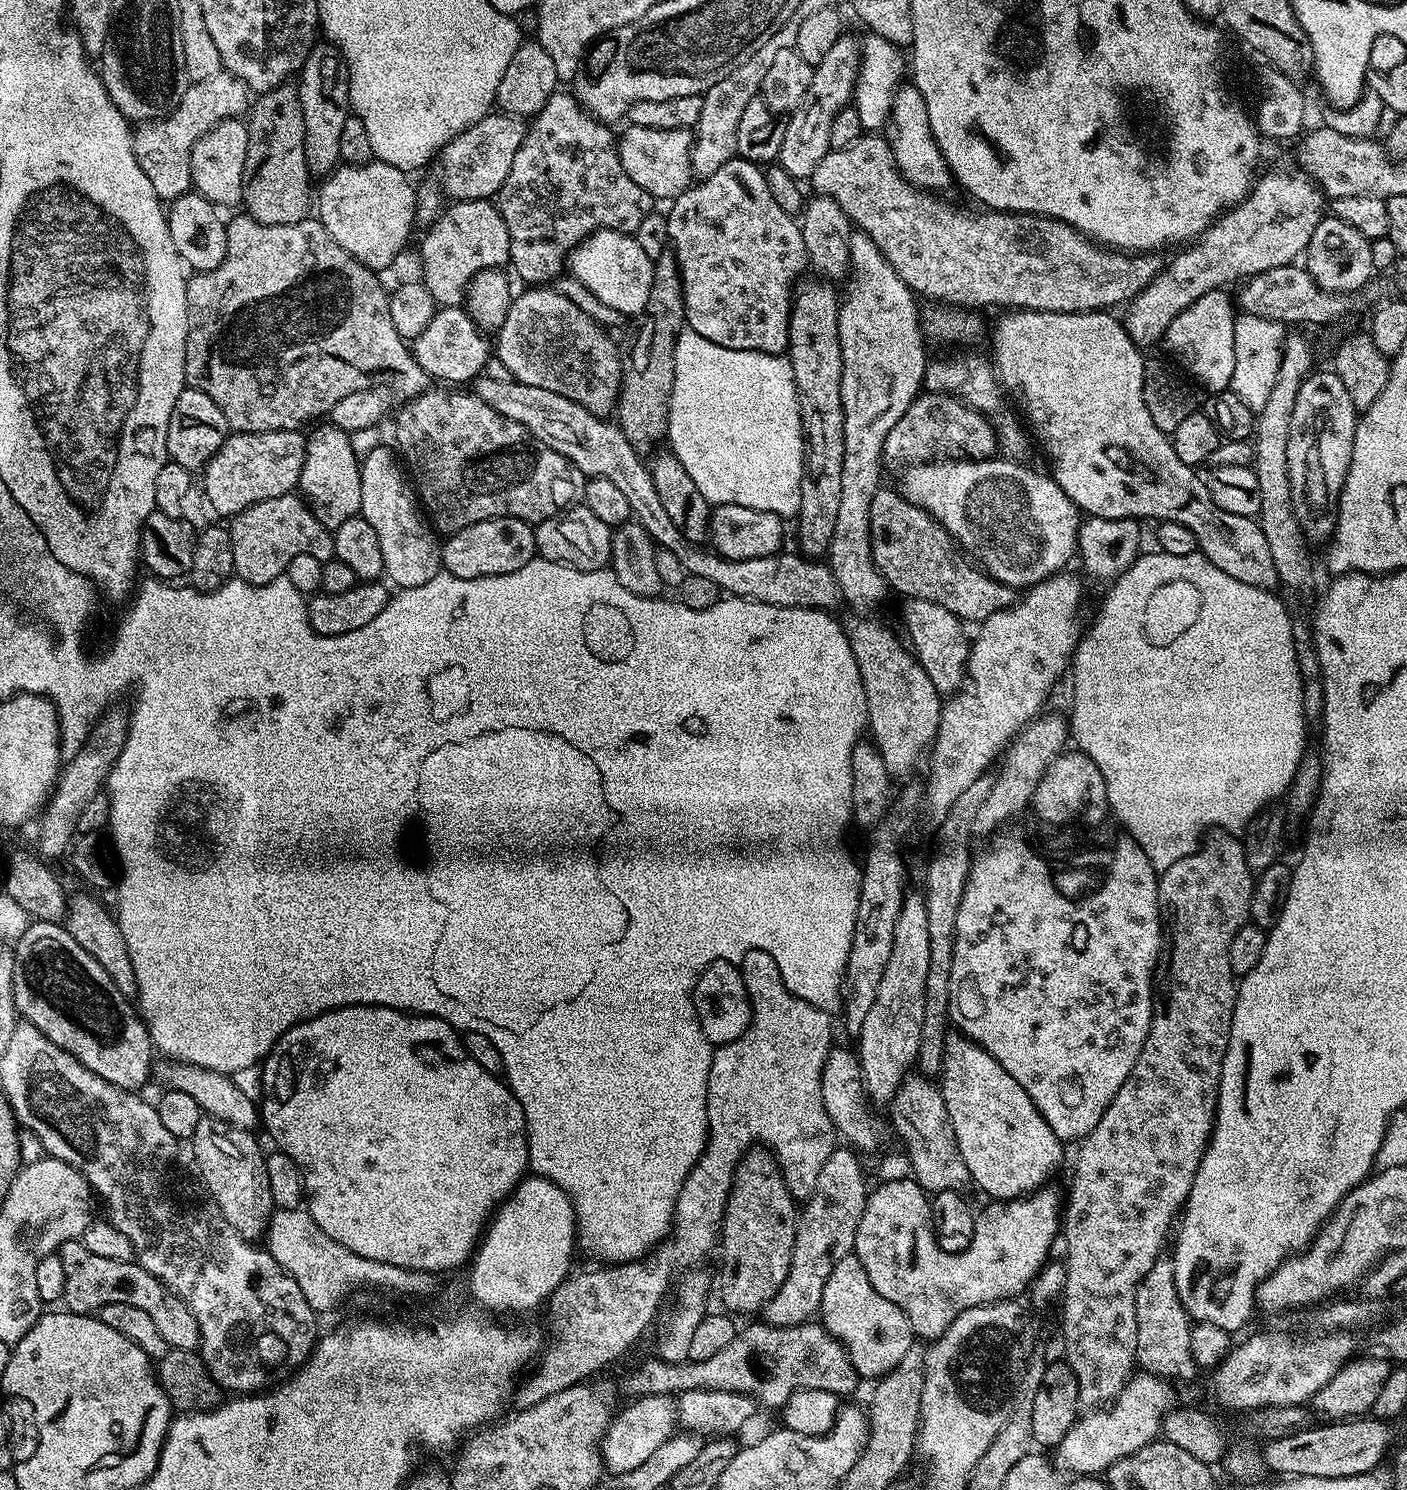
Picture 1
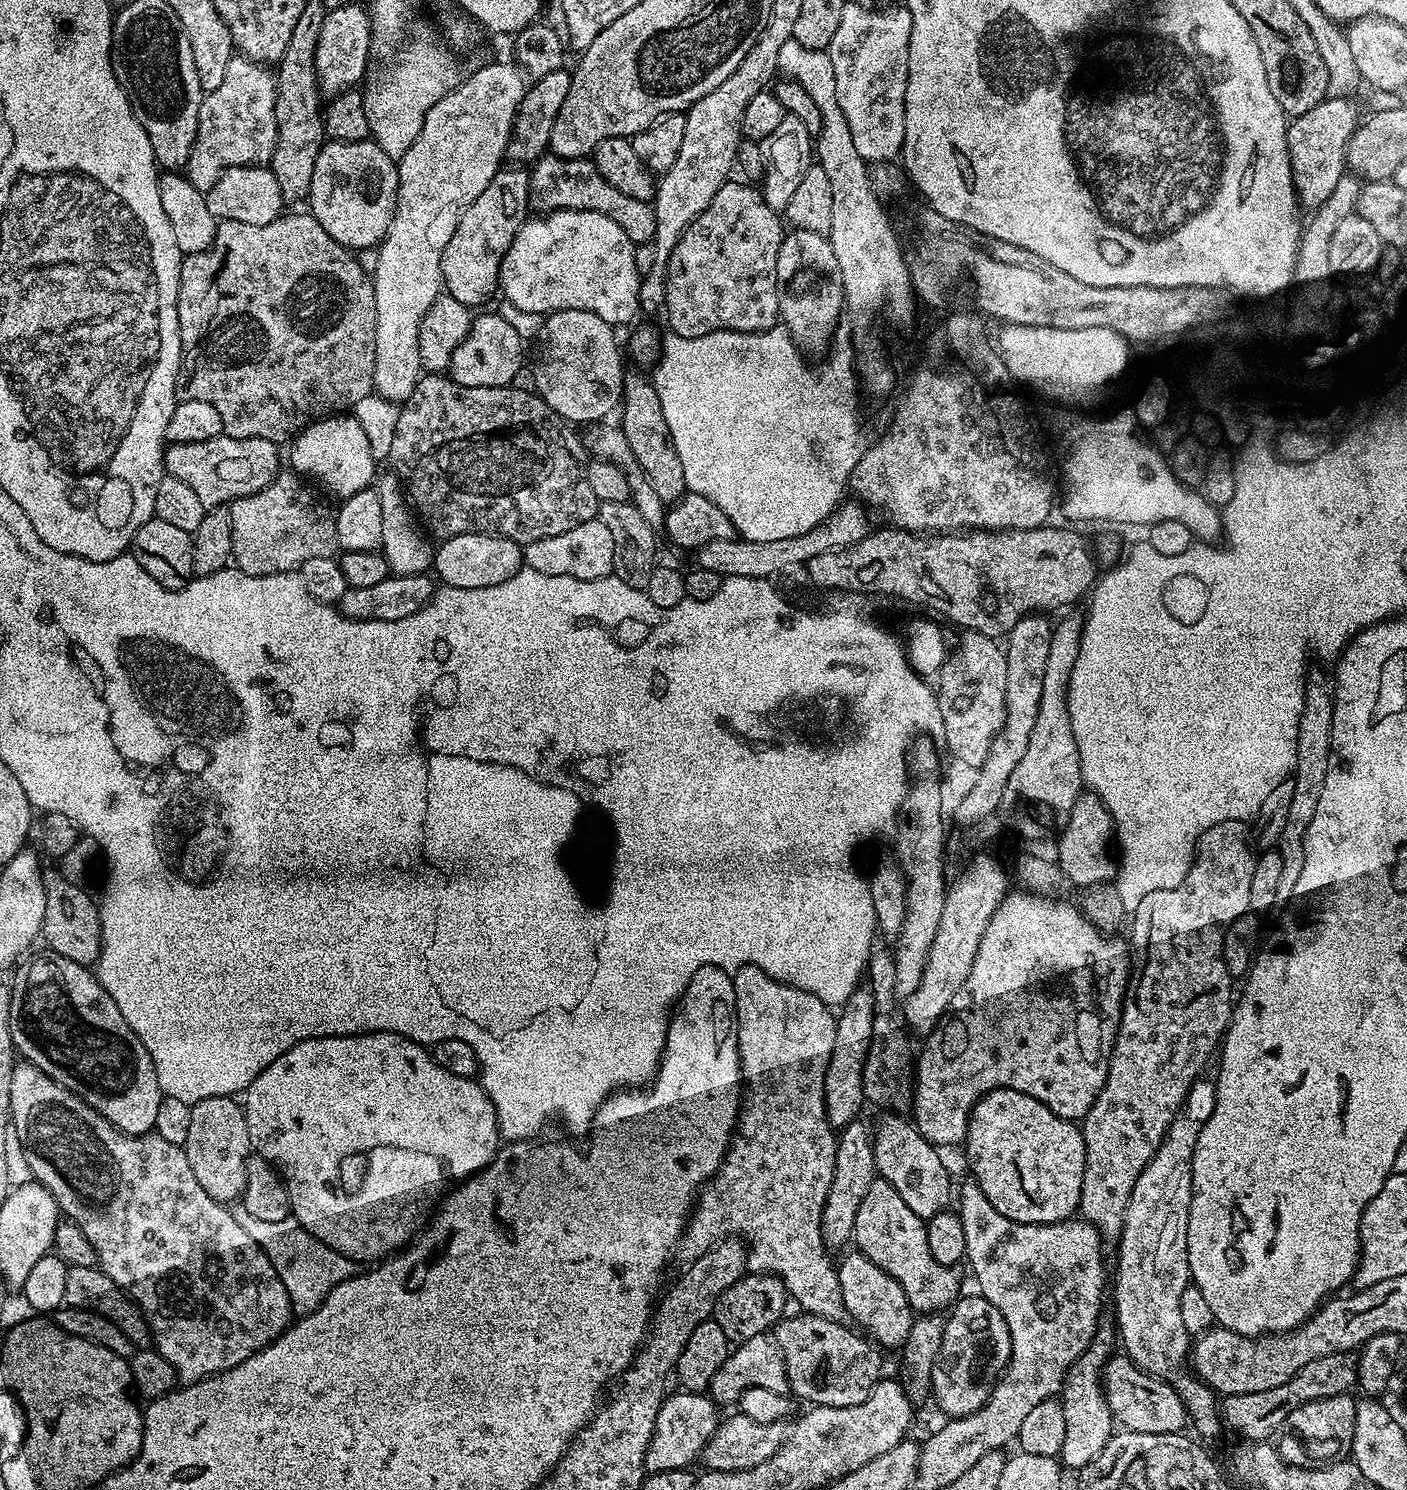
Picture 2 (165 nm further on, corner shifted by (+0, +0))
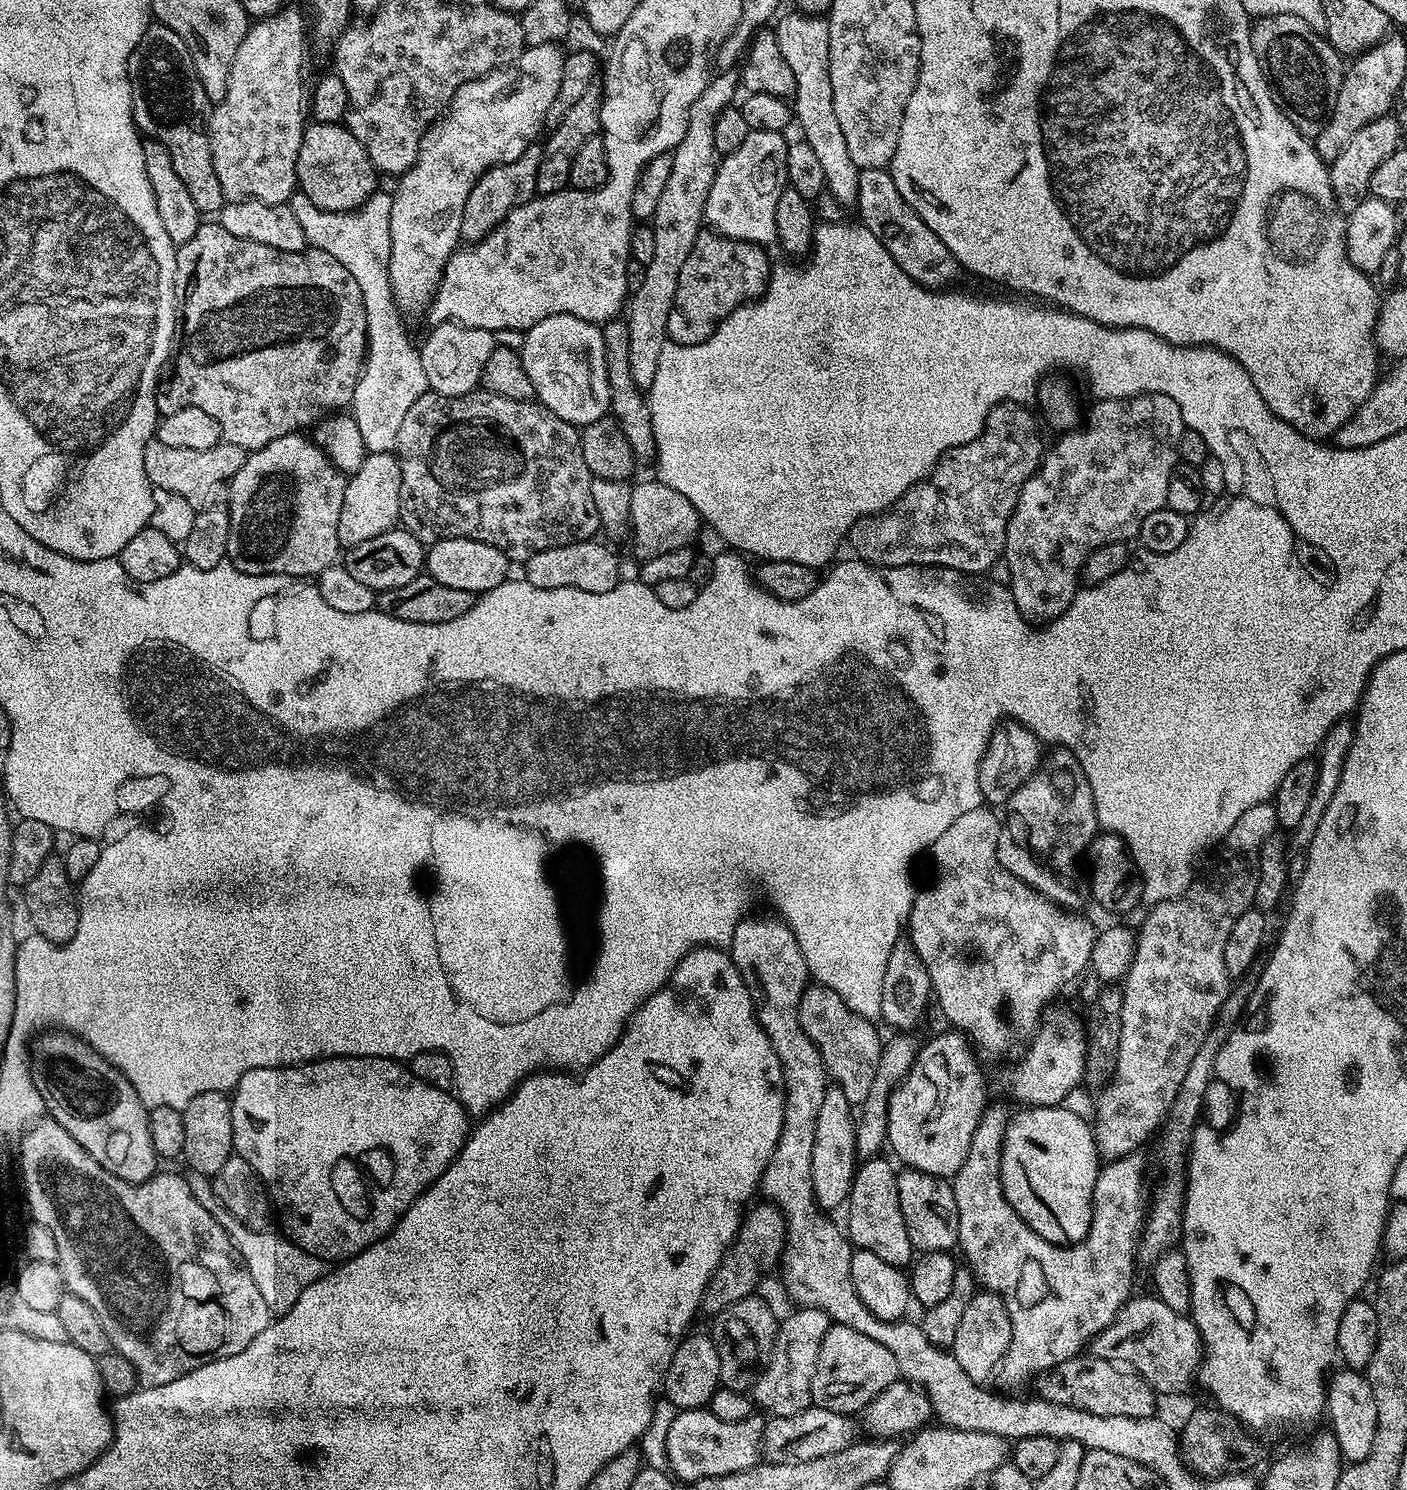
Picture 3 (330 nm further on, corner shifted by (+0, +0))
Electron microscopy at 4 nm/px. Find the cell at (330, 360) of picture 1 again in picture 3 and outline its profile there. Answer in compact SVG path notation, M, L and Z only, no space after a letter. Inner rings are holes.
M204 222L201 223L198 234L190 238L190 242L179 245L176 249L176 298L178 343L170 360L172 373L169 374L168 381L166 376L163 382L156 385L156 410L160 416L169 416L174 414L174 410L183 408L206 410L206 414L210 414L210 418L218 422L223 443L233 444L249 453L257 452L262 446L274 442L274 438L308 430L304 428L313 423L312 428L329 414L347 409L351 405L367 350L366 312L363 310L362 294L354 278L330 254L313 247L303 252L283 252L274 246L262 246L246 238L234 238L234 234L230 234L230 230L226 230L219 222Z

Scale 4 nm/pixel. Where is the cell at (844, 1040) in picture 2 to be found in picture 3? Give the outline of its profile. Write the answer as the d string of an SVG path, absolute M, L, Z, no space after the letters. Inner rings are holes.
M829 1086L826 1090L826 1098L822 1098L822 1107L818 1109L818 1122L814 1126L812 1181L816 1202L821 1209L836 1208L840 1203L841 1207L848 1199L858 1167L856 1122L854 1106L848 1101L846 1094L842 1094L842 1090L838 1087Z

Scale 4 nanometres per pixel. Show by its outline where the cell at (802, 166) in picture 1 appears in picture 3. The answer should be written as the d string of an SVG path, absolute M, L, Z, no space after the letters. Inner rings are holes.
M749 131L746 142L716 165L714 182L706 194L704 224L711 231L731 240L768 246L776 240L774 210L778 210L780 192L786 186L786 154L789 141L784 132Z

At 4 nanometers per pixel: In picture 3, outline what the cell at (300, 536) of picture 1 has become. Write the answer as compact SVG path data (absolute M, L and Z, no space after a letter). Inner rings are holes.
M291 432L282 438L274 438L274 442L262 446L257 452L247 453L244 457L242 470L238 470L238 474L234 474L227 485L228 501L226 501L226 507L228 509L228 517L230 518L227 559L230 561L232 567L238 569L240 572L245 572L251 576L299 576L301 578L316 578L319 577L322 570L326 570L331 564L337 563L338 557L341 555L342 545L338 538L338 514L342 514L342 498L346 494L348 482L345 473L332 464L332 460L324 452L321 445L315 439L311 438L311 440L307 440L304 436L307 435L300 432Z

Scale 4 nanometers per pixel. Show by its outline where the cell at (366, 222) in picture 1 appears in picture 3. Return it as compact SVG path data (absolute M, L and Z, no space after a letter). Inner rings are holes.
M309 123L300 139L298 162L296 163L296 183L299 191L306 194L315 206L324 211L354 212L377 191L378 173L372 167L362 142L354 138L352 131L343 123Z

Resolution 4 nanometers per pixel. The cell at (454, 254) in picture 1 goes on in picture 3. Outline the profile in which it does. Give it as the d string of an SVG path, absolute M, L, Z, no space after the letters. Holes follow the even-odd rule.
M539 143L530 144L514 162L497 164L489 172L484 172L482 178L478 178L474 190L470 190L470 198L466 198L466 210L462 210L461 241L475 242L490 235L518 205L525 204L537 195L538 162L542 162L543 157L543 147Z

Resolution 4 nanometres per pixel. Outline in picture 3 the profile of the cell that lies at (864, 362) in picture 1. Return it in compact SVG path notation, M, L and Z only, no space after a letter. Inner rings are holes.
M795 10L789 12L789 16L781 15L775 21L774 31L778 38L778 46L781 48L786 62L790 62L790 70L794 73L794 120L797 125L800 123L800 128L804 131L801 132L803 140L811 146L814 154L818 154L818 159L822 162L822 174L827 195L832 195L840 204L852 206L855 205L858 198L860 168L854 162L854 158L850 158L850 149L846 147L846 137L842 135L842 126L838 126L838 114L834 114L834 90L830 86L830 30L828 22L824 16L810 16L806 12Z

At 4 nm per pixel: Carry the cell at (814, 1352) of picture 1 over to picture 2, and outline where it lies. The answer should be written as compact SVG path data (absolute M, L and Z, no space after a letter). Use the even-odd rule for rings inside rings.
M807 1314L795 1315L781 1319L774 1329L774 1339L780 1347L788 1371L791 1395L796 1398L801 1396L802 1399L809 1400L809 1405L821 1408L845 1408L866 1402L874 1386L882 1379L881 1349L859 1331L856 1333L844 1328L848 1326L841 1321Z

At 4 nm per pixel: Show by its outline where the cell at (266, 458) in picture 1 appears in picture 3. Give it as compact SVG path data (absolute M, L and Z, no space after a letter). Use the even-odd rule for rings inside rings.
M153 438L144 451L146 474L153 488L170 490L170 494L182 494L182 498L199 502L208 496L211 488L227 485L244 465L244 449L223 442L210 446L210 450L174 450Z

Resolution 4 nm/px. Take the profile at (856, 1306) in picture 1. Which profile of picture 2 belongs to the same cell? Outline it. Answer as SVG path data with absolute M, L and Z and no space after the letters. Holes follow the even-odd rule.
M852 1250L852 1253L844 1261L839 1261L836 1273L840 1283L842 1302L844 1303L845 1310L848 1311L849 1317L853 1321L856 1319L861 1324L859 1327L877 1345L883 1346L885 1349L887 1349L886 1347L899 1349L906 1342L914 1319L914 1310L910 1306L902 1286L894 1278L890 1278L890 1274L886 1274L886 1270L882 1270L874 1262L870 1262L870 1258L866 1258L864 1253L859 1250Z

